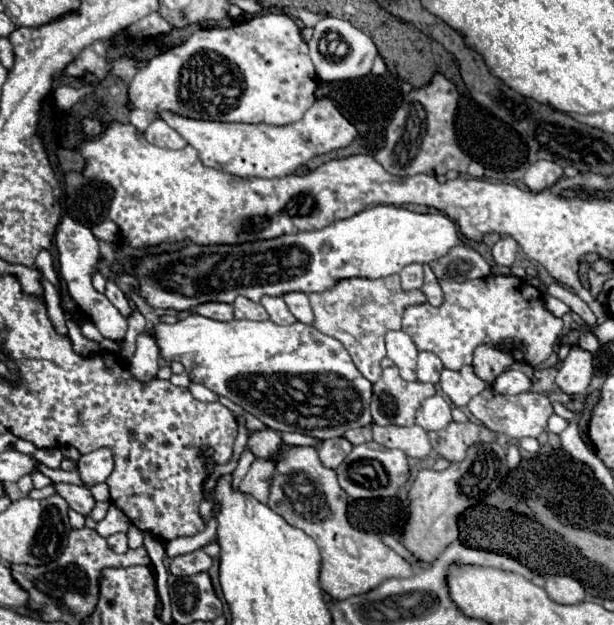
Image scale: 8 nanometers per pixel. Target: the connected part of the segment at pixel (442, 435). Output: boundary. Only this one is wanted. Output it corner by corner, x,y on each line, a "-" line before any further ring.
451,422
445,430
429,432
429,438
439,456
447,458
449,462
461,462
471,444
489,442
495,440
497,436
489,428
473,422
463,422
463,424

